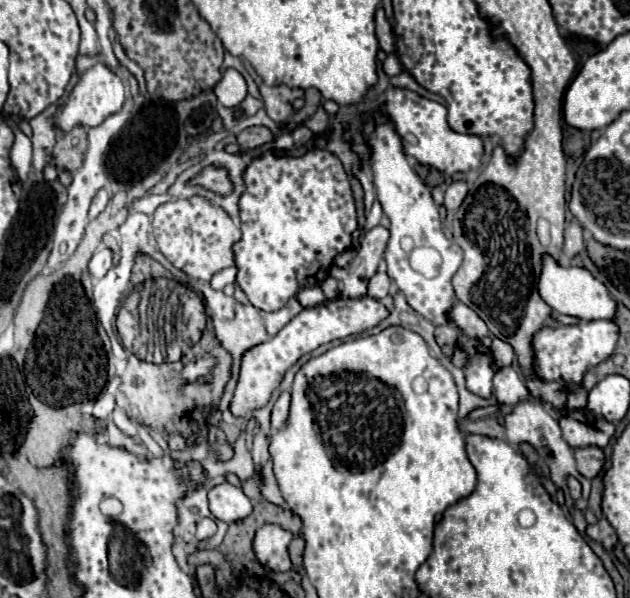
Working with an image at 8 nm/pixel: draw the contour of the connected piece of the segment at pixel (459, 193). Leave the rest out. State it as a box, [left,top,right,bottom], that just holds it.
[444,181,468,211]

